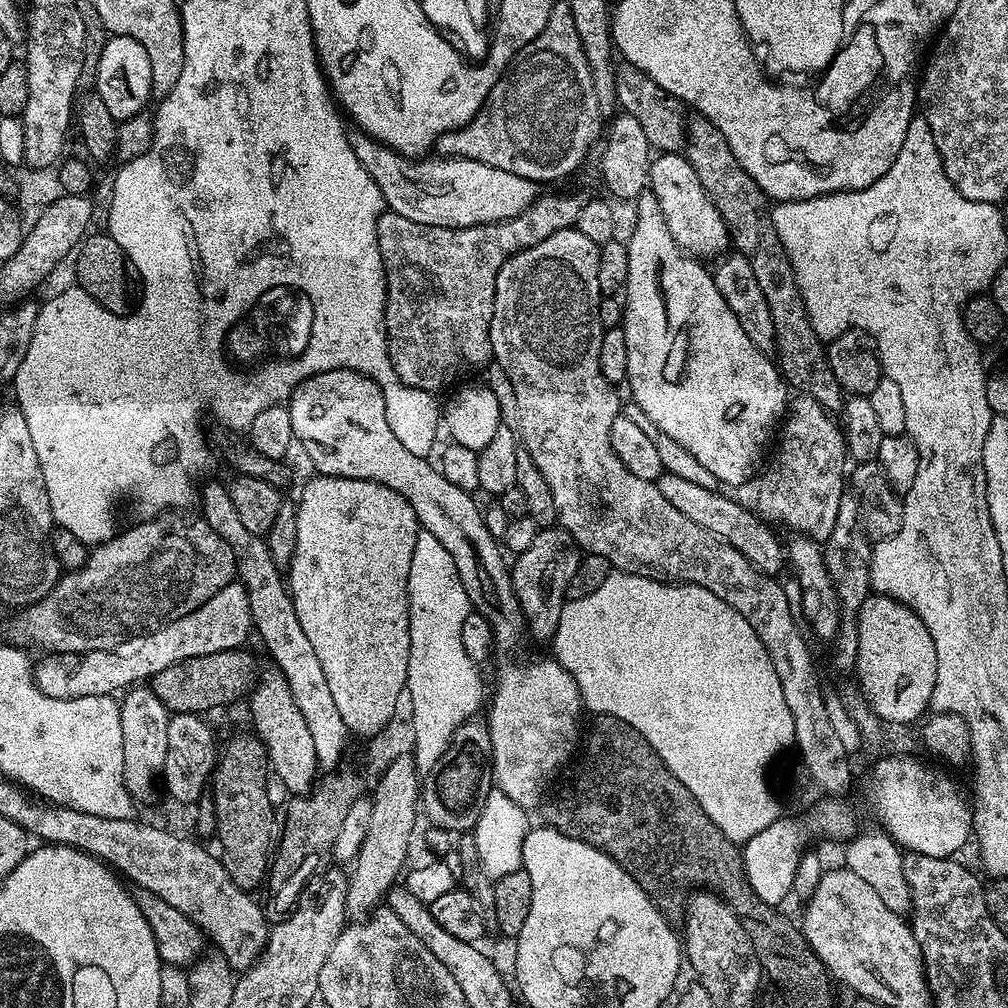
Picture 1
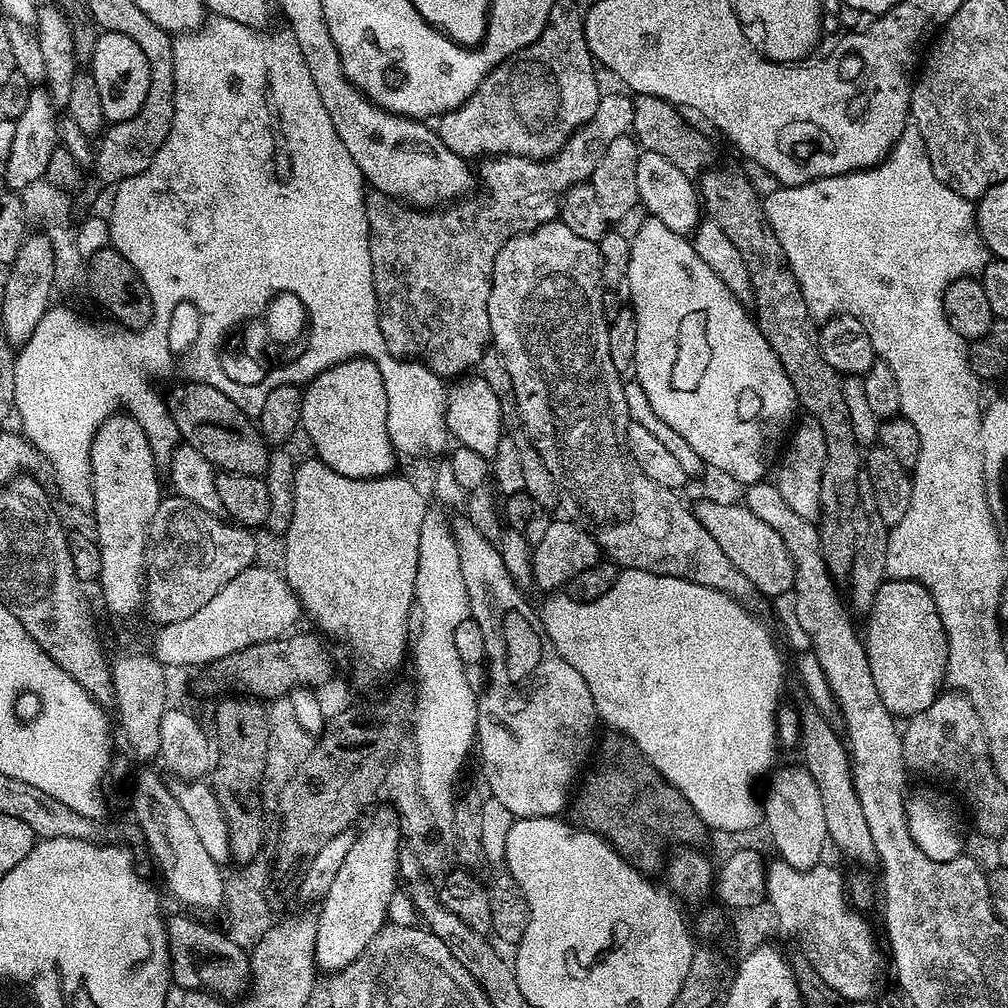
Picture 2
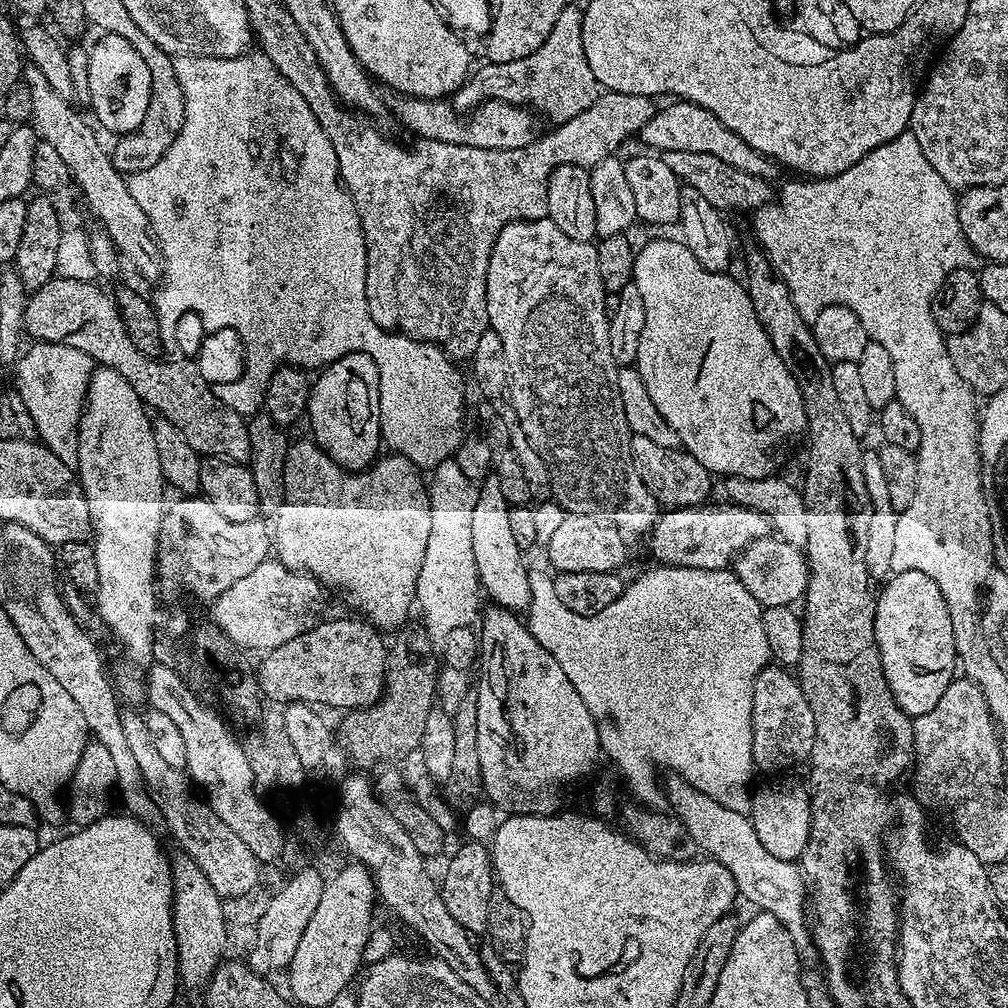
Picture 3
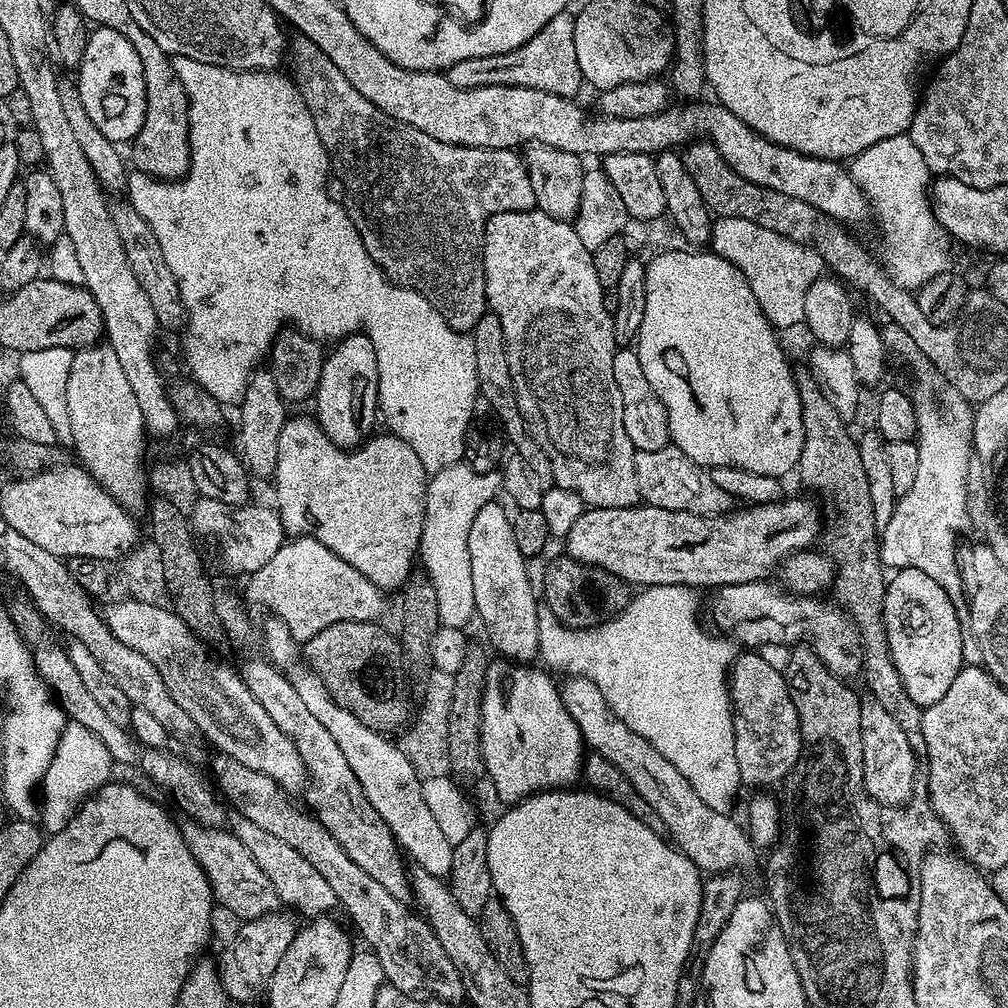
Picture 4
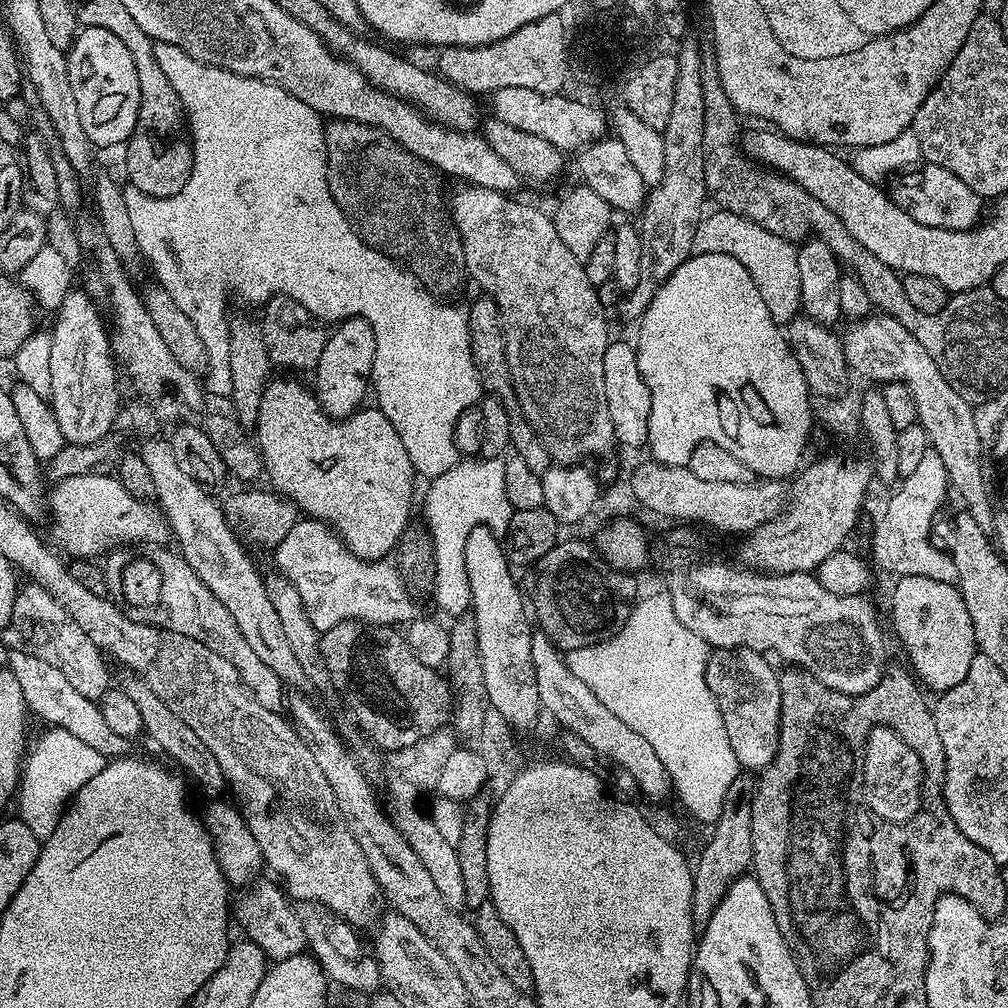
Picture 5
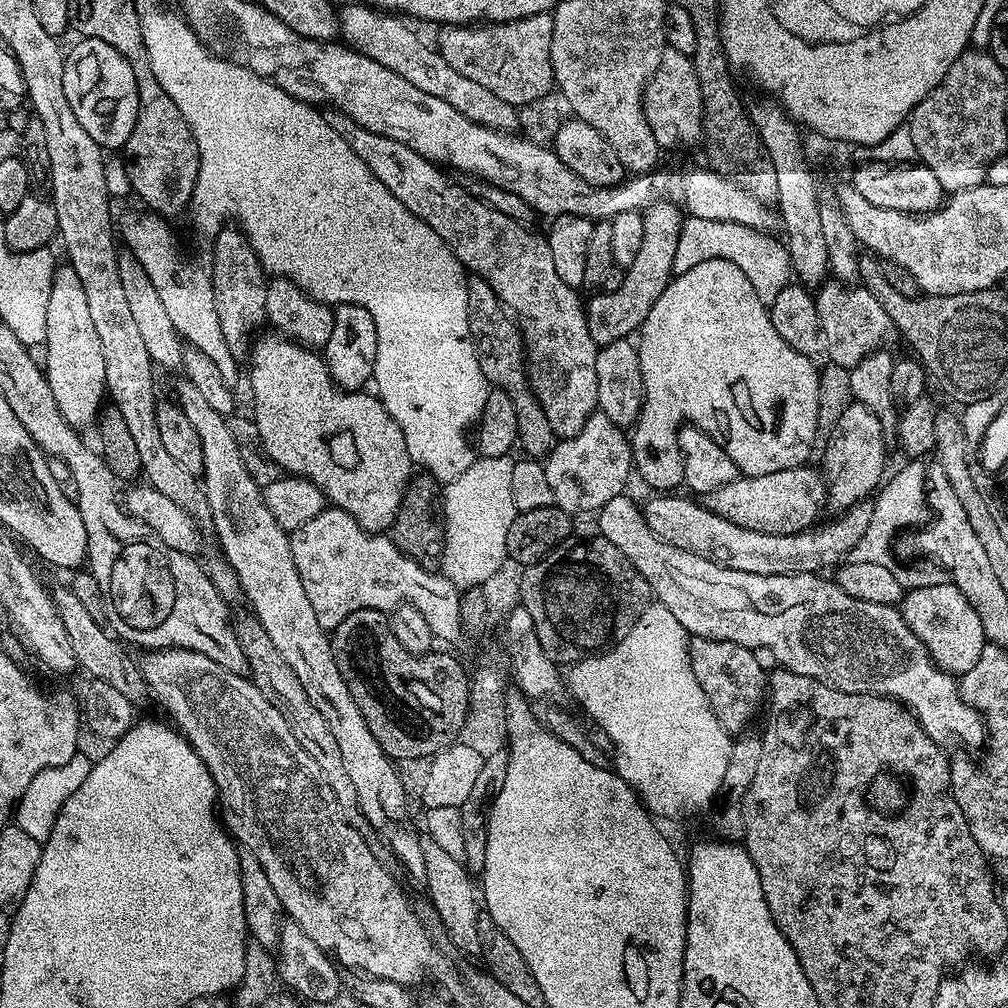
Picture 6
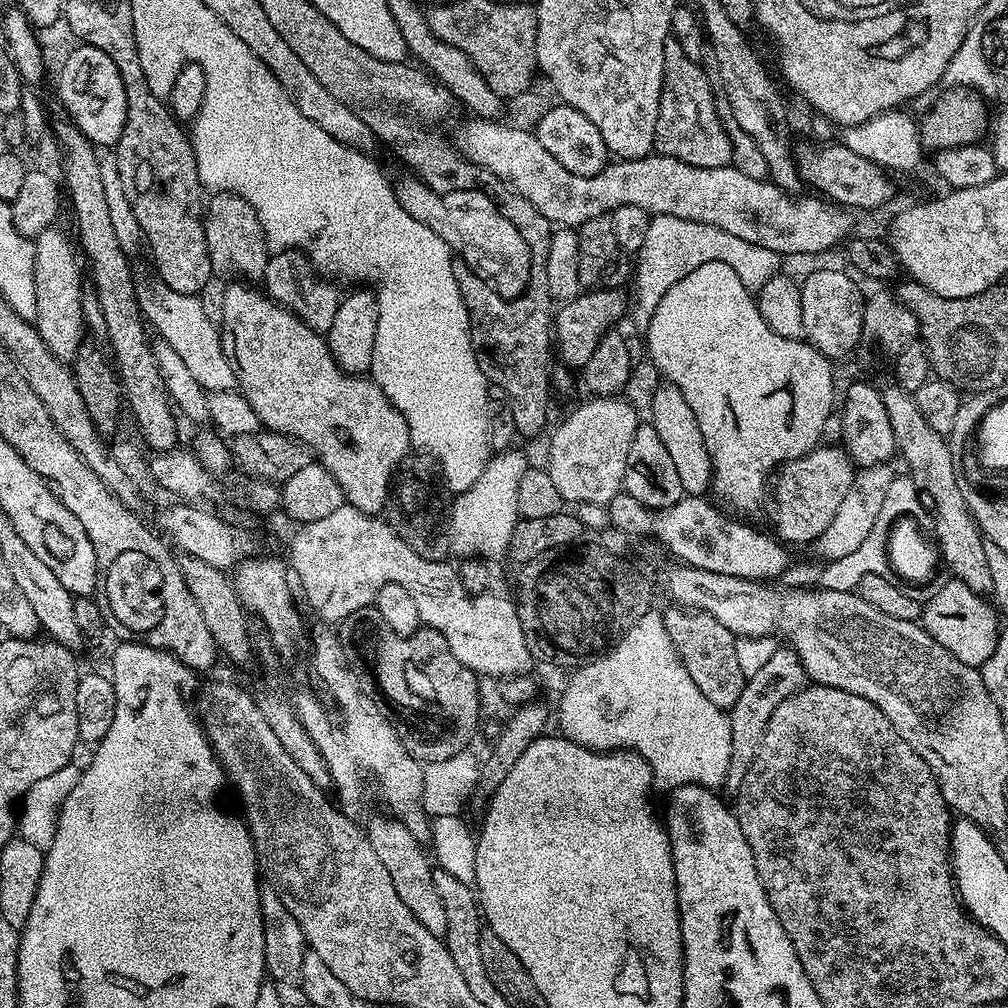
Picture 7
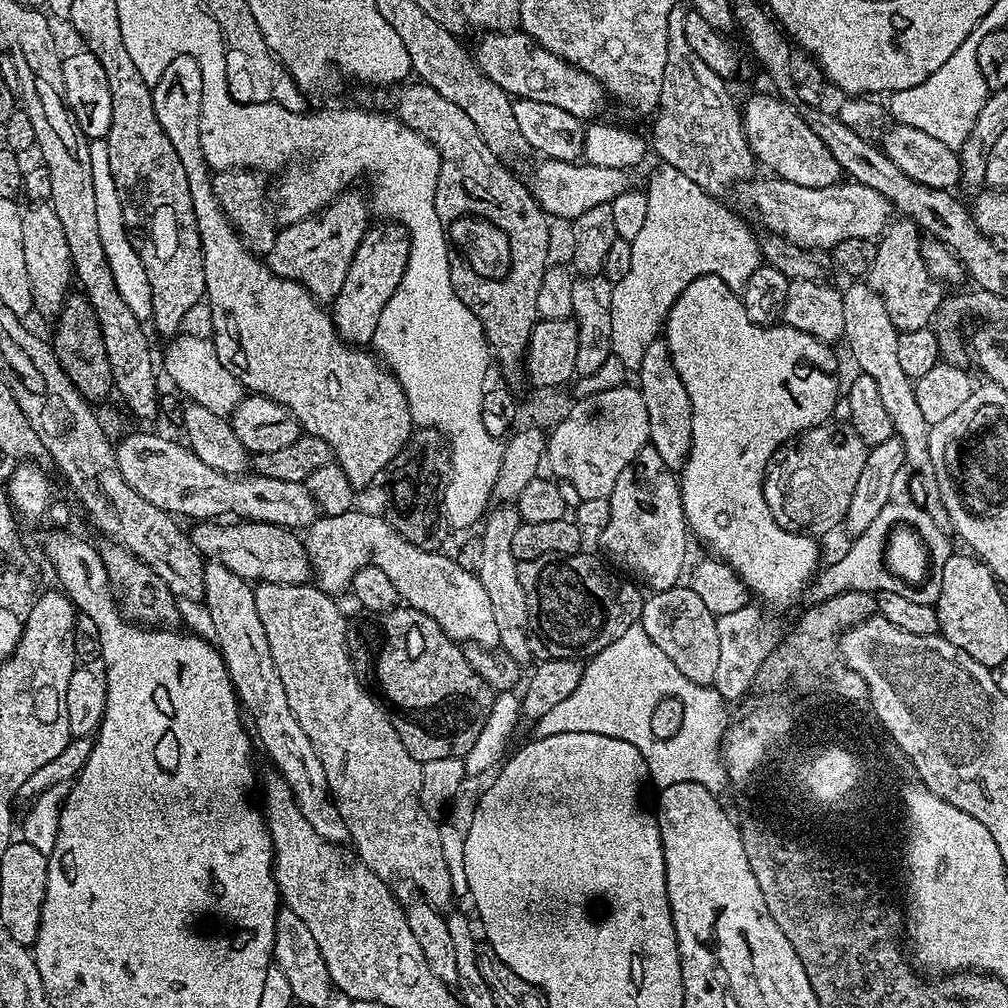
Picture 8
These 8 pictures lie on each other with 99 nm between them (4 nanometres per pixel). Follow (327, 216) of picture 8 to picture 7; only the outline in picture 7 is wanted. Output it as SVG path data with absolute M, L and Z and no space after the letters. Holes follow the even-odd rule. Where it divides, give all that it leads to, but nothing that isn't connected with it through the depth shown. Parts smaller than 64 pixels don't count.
M280 250L269 255L262 281L263 291L269 300L281 304L302 322L306 322L306 326L310 326L310 330L321 334L328 333L334 317L338 315L342 292L339 292L335 286L337 287L331 279L321 276L313 268L308 257L299 250Z

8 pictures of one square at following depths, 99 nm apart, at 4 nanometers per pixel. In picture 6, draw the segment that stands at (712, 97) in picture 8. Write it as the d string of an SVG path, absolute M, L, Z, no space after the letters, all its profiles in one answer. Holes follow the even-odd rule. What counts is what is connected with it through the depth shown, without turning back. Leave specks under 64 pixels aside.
M665 47L658 70L650 77L648 85L644 88L644 113L646 122L650 122L650 130L654 130L654 142L658 142L660 149L676 148L679 144L688 148L691 144L701 143L704 134L704 107L702 90L698 90L698 74L694 74L691 56L678 54L678 50Z

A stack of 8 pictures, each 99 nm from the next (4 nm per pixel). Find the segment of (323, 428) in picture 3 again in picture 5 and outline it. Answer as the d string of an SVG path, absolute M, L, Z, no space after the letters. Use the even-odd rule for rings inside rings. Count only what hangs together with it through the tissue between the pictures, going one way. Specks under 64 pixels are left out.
M352 316L349 320L339 321L335 325L336 333L329 335L314 369L316 400L327 416L343 418L352 415L365 403L364 395L369 395L372 367L376 361L376 339L370 322L361 316Z

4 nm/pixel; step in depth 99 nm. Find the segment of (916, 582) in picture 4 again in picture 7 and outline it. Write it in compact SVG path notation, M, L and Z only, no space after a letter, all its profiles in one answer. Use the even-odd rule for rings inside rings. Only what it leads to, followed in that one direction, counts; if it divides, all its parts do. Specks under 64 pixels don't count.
M948 578L927 600L922 608L922 627L931 634L934 642L938 642L938 646L946 646L946 650L950 650L958 662L966 662L966 666L971 668L979 668L986 658L990 658L990 654L994 654L1002 625L997 609L981 593L960 580Z

